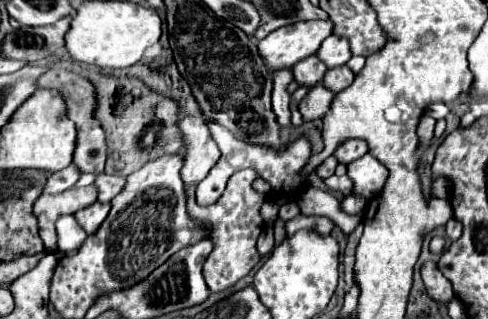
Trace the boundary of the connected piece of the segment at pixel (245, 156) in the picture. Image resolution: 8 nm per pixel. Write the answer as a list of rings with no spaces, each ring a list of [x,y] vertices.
[[[209,122],[209,128],[211,128],[211,134],[213,134],[213,140],[217,142],[217,146],[221,150],[221,158],[211,168],[209,176],[197,186],[197,202],[201,206],[209,206],[209,204],[217,202],[217,198],[225,190],[225,184],[227,184],[229,176],[233,176],[233,172],[237,172],[241,168],[257,170],[261,174],[261,178],[271,186],[269,196],[273,196],[273,198],[277,196],[277,198],[287,198],[287,200],[293,198],[293,200],[297,200],[297,196],[307,188],[309,176],[303,176],[301,172],[309,162],[311,144],[309,144],[309,140],[305,136],[299,136],[297,140],[289,142],[287,146],[281,146],[279,150],[275,150],[275,148],[265,148],[265,146],[259,146],[259,144],[239,142],[227,128],[219,126],[217,122]]]

